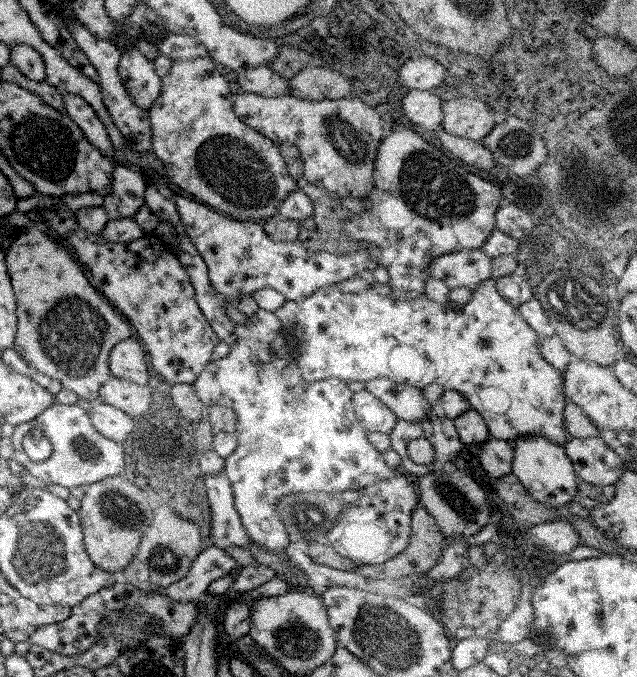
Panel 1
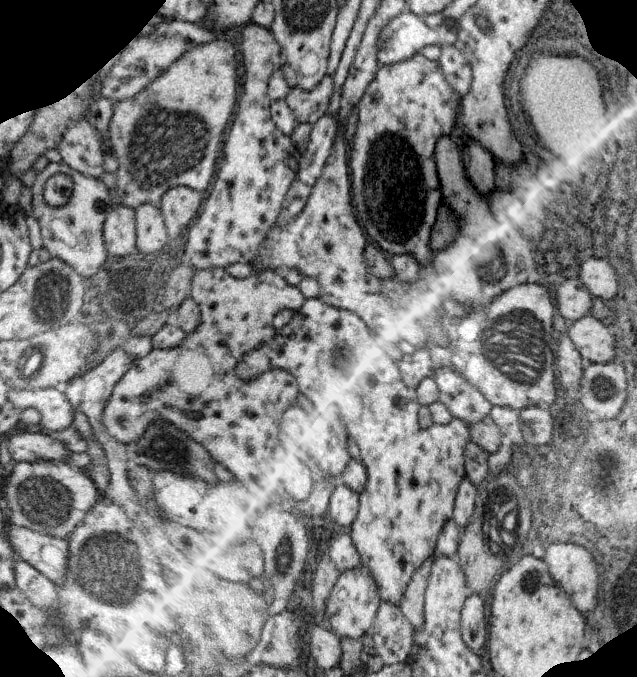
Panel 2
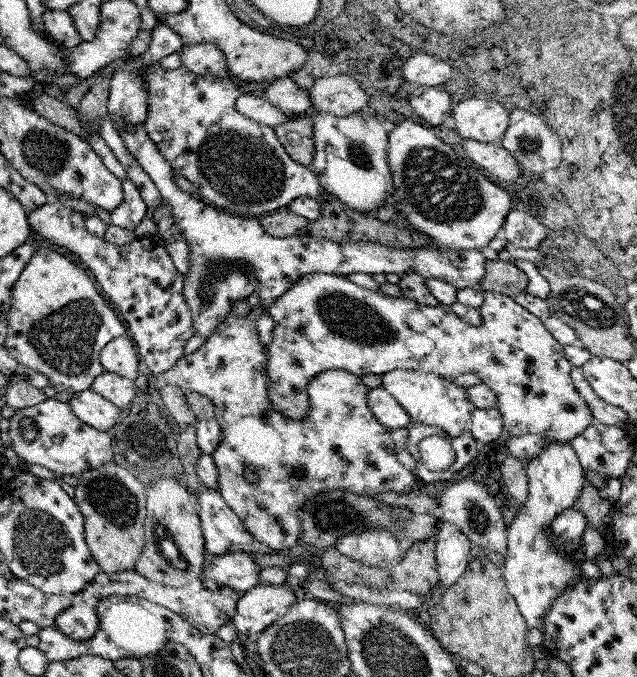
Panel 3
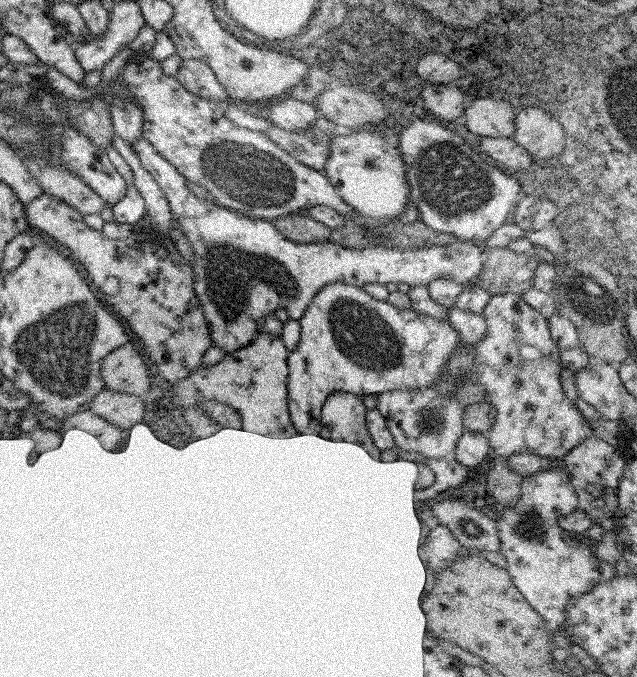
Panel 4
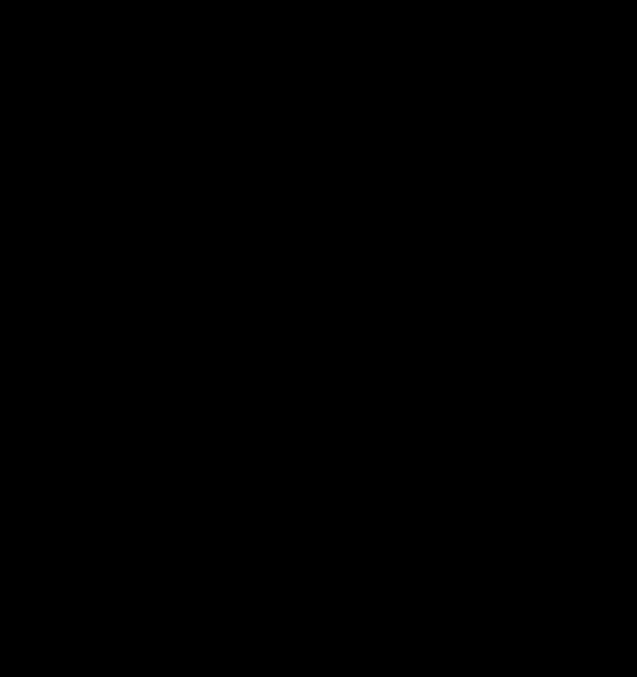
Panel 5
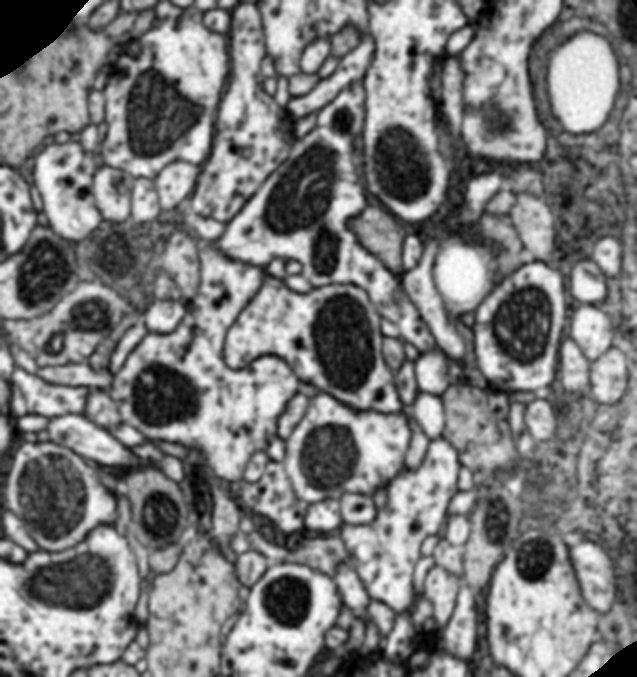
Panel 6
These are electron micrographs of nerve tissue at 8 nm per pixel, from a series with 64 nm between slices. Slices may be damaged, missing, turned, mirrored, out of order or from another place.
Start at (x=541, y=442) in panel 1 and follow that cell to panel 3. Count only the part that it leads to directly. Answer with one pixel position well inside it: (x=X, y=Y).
(x=533, y=573)

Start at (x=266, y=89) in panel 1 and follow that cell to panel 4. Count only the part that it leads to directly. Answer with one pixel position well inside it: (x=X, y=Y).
(x=293, y=115)

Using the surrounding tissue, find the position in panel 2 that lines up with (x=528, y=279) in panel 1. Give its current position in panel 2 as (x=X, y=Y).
(x=493, y=464)

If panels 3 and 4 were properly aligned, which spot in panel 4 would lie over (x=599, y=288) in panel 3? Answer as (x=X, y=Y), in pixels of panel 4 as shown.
(x=602, y=272)

